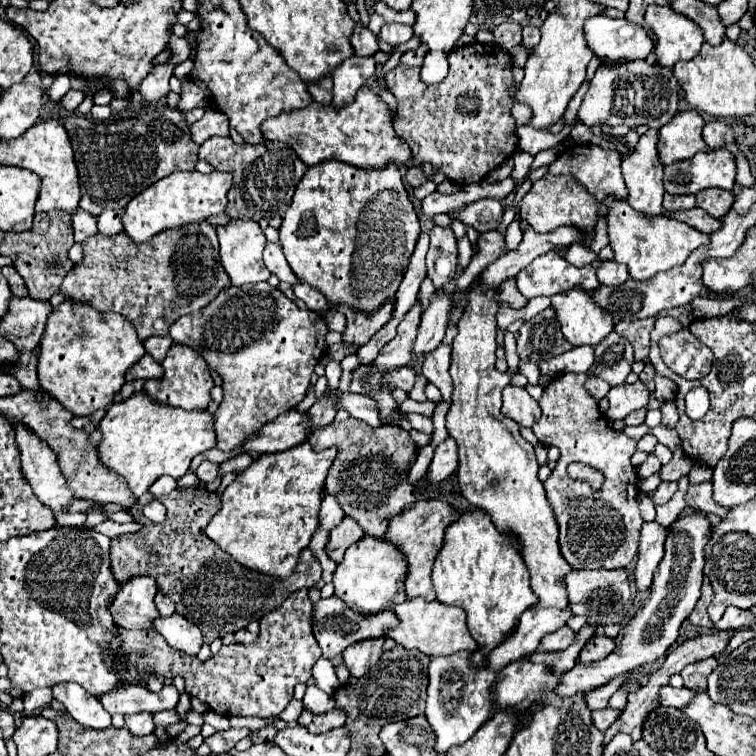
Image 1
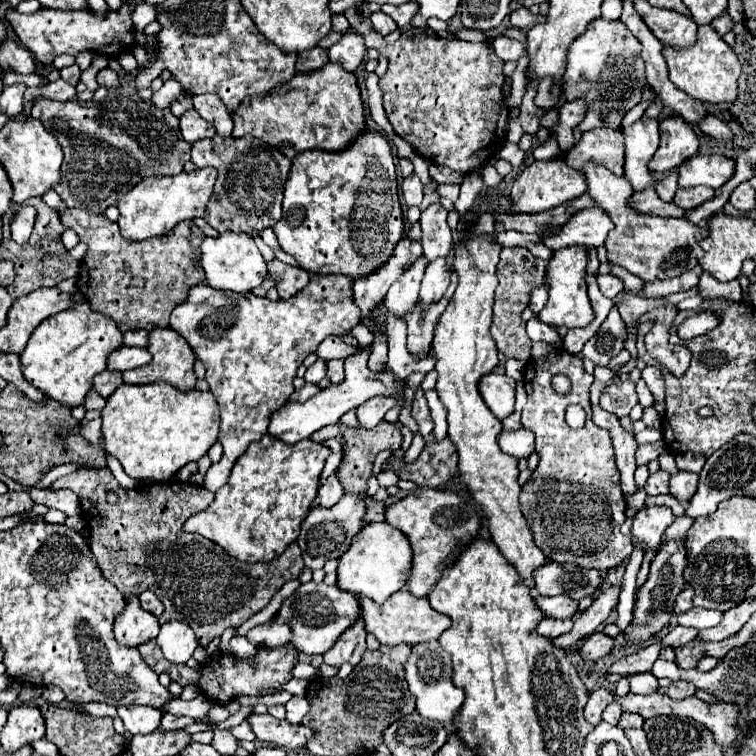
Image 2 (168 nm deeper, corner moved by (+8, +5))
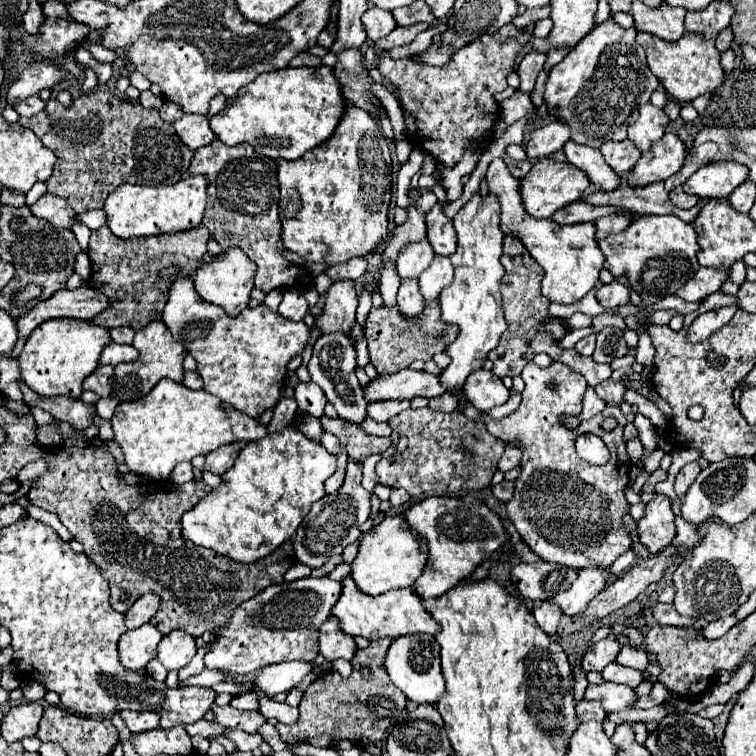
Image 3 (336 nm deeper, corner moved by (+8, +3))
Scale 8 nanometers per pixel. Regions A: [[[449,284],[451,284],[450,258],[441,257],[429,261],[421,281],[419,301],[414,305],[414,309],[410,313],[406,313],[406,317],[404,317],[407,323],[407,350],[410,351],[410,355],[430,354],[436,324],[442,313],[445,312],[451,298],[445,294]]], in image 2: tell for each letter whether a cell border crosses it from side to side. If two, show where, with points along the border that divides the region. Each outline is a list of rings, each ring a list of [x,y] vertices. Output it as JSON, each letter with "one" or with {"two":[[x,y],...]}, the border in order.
{"A":{"two":[[444,293],[439,300],[435,300],[427,306],[424,307],[418,303]]}}

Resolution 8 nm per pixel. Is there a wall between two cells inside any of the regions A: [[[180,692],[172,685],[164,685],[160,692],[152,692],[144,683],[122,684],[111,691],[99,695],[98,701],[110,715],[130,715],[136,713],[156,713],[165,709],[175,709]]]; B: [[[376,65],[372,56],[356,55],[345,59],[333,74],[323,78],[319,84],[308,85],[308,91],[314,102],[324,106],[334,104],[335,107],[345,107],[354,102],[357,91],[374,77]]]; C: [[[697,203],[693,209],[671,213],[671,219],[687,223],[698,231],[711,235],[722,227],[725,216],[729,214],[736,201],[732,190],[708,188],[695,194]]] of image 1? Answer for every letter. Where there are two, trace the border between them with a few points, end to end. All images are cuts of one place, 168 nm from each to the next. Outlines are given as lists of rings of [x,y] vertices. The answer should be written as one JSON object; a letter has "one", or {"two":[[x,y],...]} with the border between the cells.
{"A":"one","B":{"two":[[329,75],[332,82],[332,103]]},"C":{"two":[[696,206],[709,214],[722,220]]}}

